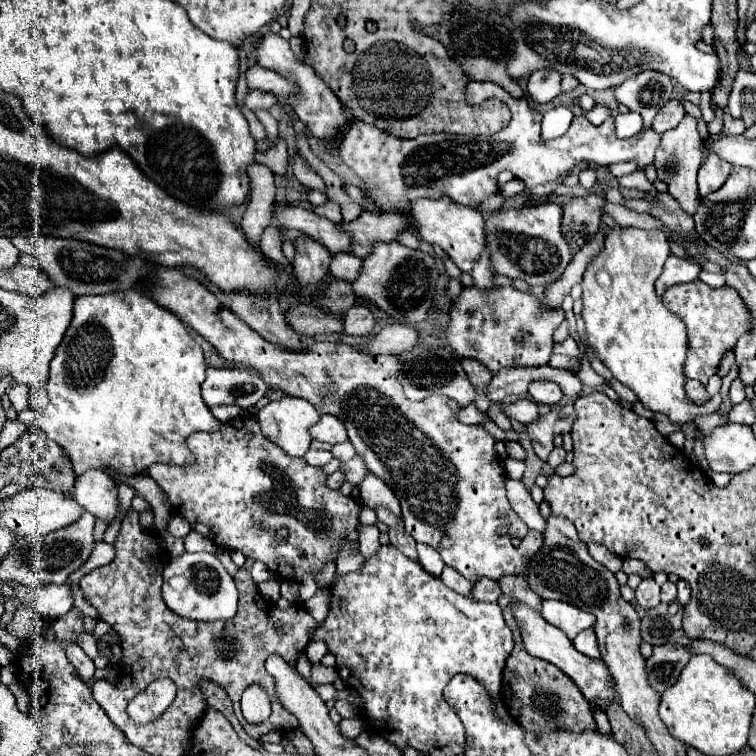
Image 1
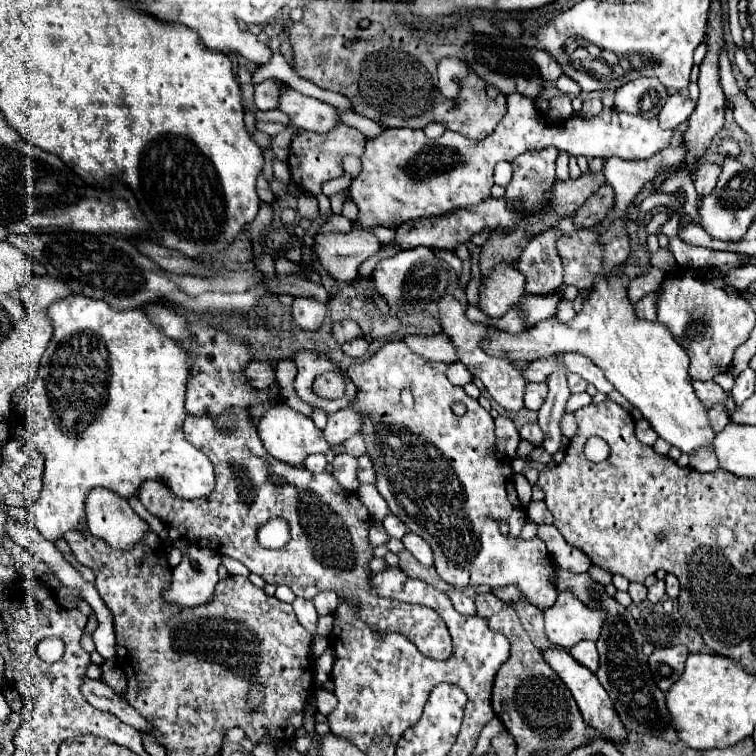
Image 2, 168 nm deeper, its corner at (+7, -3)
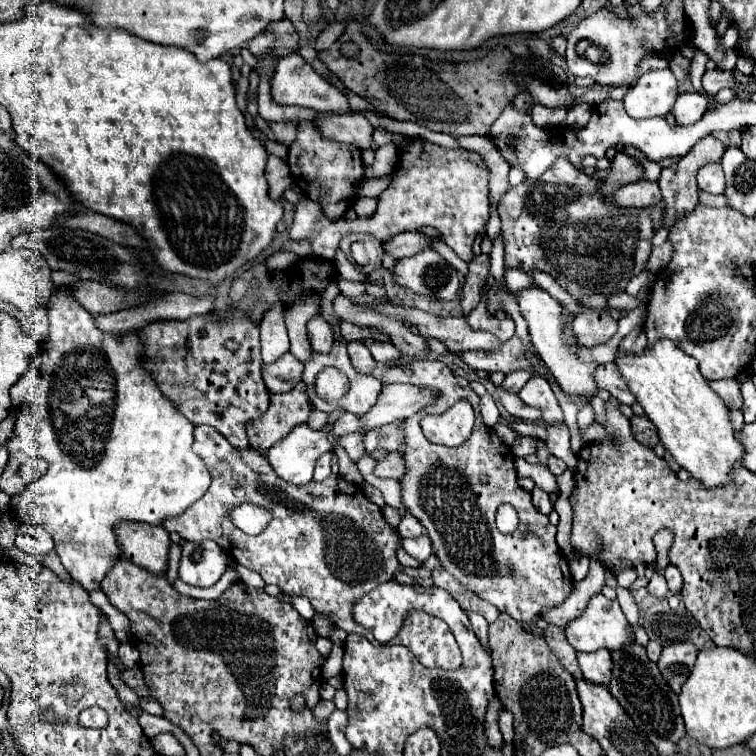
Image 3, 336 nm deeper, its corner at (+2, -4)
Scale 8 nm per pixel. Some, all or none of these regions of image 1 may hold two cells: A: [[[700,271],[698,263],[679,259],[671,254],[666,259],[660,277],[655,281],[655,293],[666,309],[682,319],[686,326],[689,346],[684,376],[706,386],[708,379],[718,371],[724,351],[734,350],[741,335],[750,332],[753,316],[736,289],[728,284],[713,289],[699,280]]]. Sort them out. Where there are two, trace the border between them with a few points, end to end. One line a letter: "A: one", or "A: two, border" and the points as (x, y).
A: two, border (698, 280), (674, 284), (663, 294), (662, 298)

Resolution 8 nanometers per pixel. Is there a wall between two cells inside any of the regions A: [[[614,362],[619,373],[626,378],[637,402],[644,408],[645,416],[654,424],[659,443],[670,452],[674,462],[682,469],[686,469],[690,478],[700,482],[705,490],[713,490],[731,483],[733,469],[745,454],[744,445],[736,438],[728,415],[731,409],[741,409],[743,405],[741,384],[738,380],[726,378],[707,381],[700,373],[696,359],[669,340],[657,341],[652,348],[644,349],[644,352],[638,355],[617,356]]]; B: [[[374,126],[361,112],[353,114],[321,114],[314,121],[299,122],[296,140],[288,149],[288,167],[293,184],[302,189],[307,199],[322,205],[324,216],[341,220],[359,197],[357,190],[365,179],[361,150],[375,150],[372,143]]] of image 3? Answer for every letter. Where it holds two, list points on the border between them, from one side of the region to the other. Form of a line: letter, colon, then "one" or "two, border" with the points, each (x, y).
A: two, border (709, 382), (709, 386), (730, 409)
B: two, border (314, 121), (317, 129), (323, 135), (342, 142), (348, 142), (360, 150)

